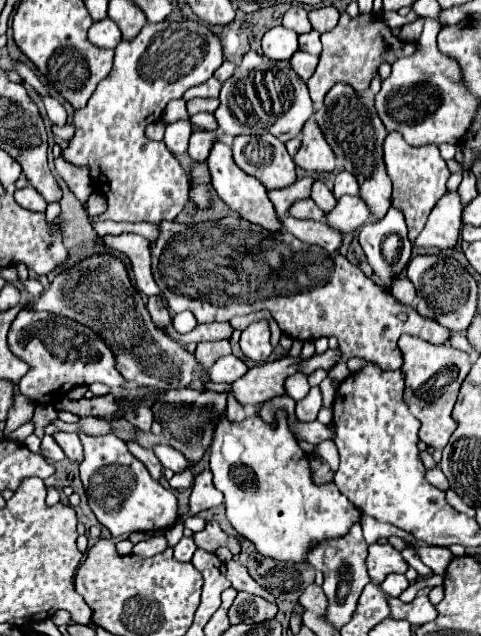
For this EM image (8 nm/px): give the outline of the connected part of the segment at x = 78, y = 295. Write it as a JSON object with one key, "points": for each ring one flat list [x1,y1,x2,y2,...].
{"points":[[108,252,84,258,76,266,60,272,44,288,38,302,26,302,24,308,60,314,100,332,106,344,114,350,118,370,128,382,134,380,138,386,160,390,184,388,192,382,194,354,156,328,142,296,138,296,138,290,128,276,126,264]]}

